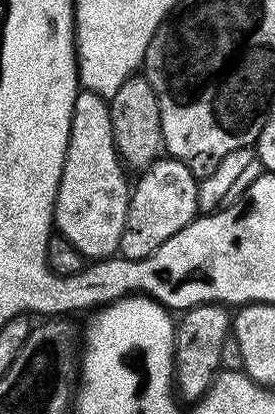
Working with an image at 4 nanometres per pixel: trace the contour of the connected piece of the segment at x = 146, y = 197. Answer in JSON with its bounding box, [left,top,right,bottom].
[118,158,199,260]

